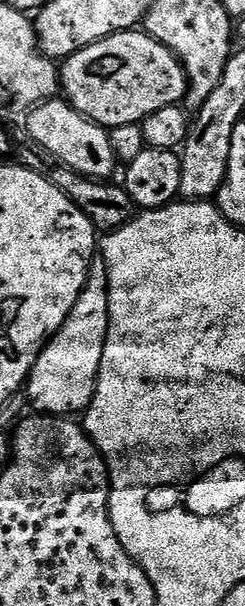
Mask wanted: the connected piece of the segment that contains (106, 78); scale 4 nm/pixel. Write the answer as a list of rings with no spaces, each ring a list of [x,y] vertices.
[[[134,29],[95,41],[64,60],[59,67],[59,87],[78,113],[108,129],[140,124],[151,113],[180,104],[189,89],[189,78],[167,45],[143,29]]]

